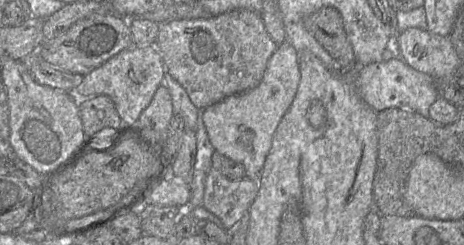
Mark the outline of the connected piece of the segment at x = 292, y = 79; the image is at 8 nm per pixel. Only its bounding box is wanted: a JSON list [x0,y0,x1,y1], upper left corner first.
[201,41,300,182]

